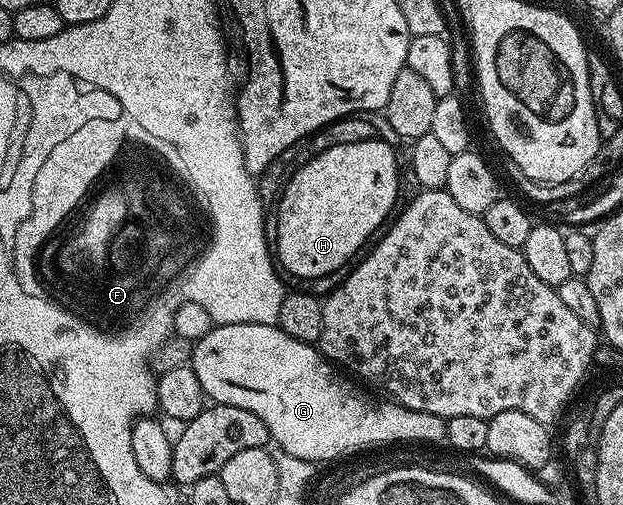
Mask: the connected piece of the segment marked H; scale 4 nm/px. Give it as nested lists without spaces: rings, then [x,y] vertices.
[[[374,136],[355,144],[335,144],[322,154],[316,154],[311,161],[303,164],[303,168],[299,168],[299,172],[289,177],[289,182],[282,189],[275,215],[275,258],[286,275],[289,273],[297,278],[318,280],[336,275],[336,270],[344,271],[358,257],[357,249],[386,225],[397,202],[397,154],[379,138]]]

